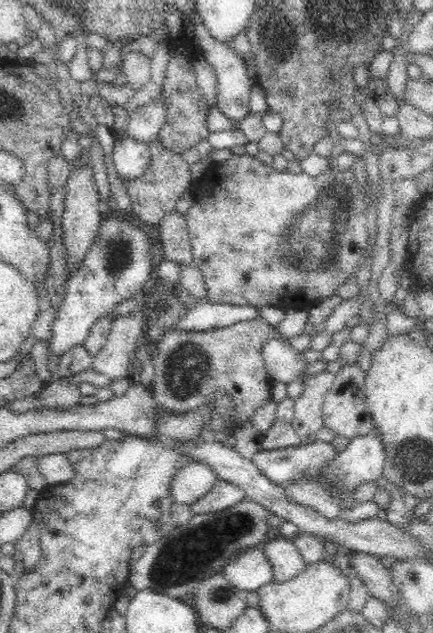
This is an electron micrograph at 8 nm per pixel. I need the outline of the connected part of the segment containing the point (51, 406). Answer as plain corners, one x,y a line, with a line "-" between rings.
46,383
46,387
38,395
34,411
56,411
56,409
70,409
80,401
79,385
70,383

